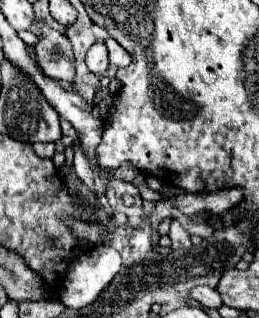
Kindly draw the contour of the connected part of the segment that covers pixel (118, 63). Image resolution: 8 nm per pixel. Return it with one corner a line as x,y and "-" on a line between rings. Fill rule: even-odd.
107,39
105,41
107,45
107,51
109,51
109,63
115,65
115,67
127,67
131,63
131,55
115,41
115,39

